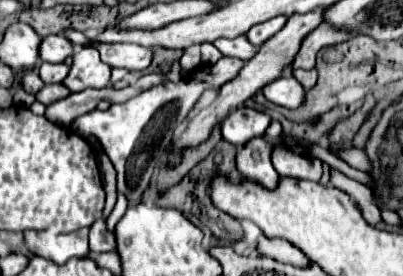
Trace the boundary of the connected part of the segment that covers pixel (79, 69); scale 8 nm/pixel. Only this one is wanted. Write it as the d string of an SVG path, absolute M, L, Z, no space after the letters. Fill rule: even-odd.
M82 48L74 54L74 64L66 78L70 92L80 92L84 88L106 88L110 86L112 68L100 60L96 48Z

